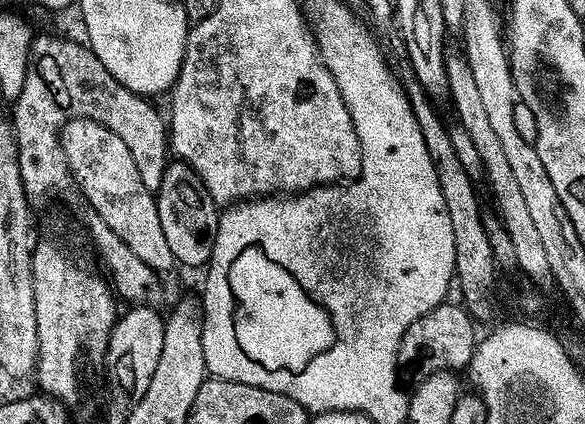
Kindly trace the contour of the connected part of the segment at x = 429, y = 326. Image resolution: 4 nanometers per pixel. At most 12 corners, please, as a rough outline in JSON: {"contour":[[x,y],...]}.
{"contour":[[462,303],[438,304],[405,330],[404,377],[470,365],[477,324]]}

